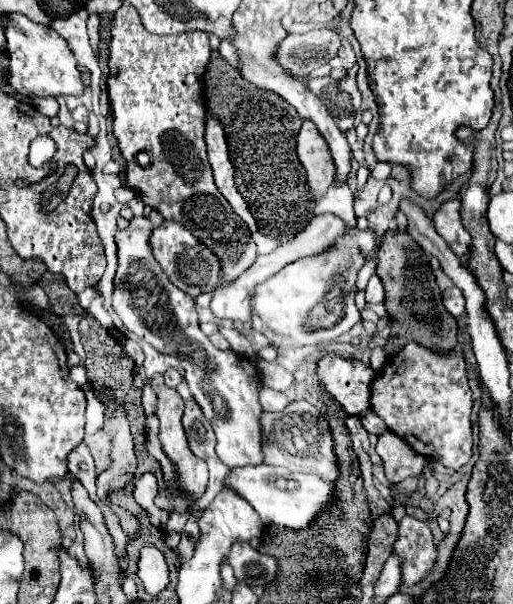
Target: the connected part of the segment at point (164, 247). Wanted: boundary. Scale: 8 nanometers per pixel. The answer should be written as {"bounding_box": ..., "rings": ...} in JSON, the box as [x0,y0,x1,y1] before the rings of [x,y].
{"bounding_box":[150,221,218,297],"rings":[[[164,221],[158,229],[152,231],[150,235],[150,247],[154,253],[154,259],[162,265],[162,271],[170,277],[170,283],[188,293],[190,297],[198,297],[204,291],[214,291],[218,287],[218,259],[204,247],[200,245],[194,235],[184,229],[180,223],[174,221]]]}

